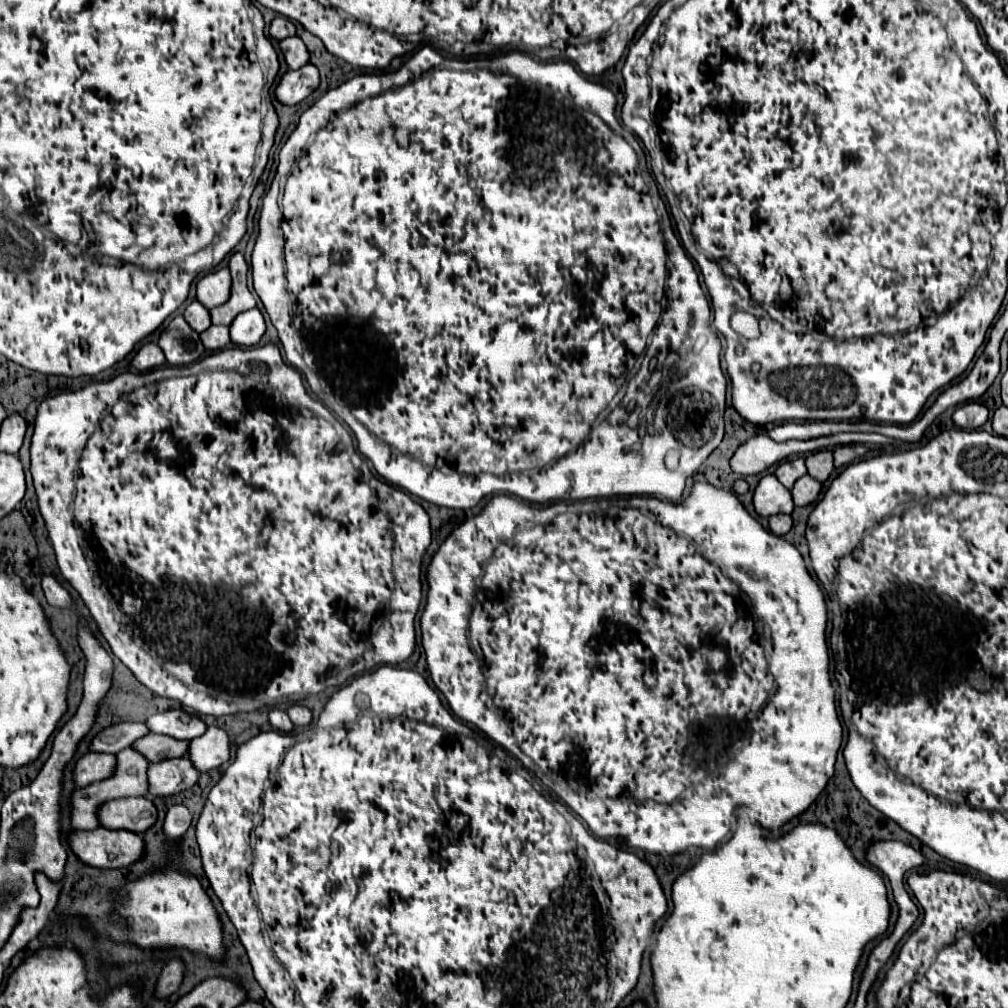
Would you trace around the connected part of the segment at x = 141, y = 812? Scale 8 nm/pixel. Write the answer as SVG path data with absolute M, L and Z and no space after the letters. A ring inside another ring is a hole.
M122 797L98 807L98 823L106 829L146 831L156 821L156 807L146 797Z

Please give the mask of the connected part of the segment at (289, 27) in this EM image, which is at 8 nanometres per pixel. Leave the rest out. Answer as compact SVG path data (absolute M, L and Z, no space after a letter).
M276 17L272 23L270 23L270 29L268 29L268 35L272 39L286 39L286 37L292 37L296 35L296 27L292 21L288 21L286 17Z

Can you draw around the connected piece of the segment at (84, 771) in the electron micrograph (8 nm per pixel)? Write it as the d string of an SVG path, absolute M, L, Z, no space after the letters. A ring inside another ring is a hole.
M86 753L80 757L74 765L74 785L86 787L94 781L102 781L114 773L114 755L102 755L102 753Z

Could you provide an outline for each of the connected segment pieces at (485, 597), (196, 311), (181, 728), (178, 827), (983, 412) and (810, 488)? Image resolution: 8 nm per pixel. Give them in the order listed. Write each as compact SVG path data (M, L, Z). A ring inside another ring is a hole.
M694 483L692 493L678 505L678 509L674 509L672 503L664 503L654 497L614 497L528 509L526 503L514 497L494 497L480 515L464 521L450 533L428 567L430 591L420 619L422 645L432 681L448 699L450 709L462 721L482 729L490 739L512 751L516 757L522 759L520 751L524 751L546 775L540 777L542 783L576 815L580 815L594 835L602 839L616 837L618 843L634 849L674 855L694 845L710 851L732 831L734 821L742 811L758 817L758 823L766 829L778 829L792 817L806 811L826 787L830 773L834 773L842 727L836 713L834 687L828 675L824 593L806 571L798 549L786 539L774 537L756 519L752 519L734 493L716 489L708 483ZM526 521L546 521L546 525L526 525L526 529L518 529L516 533L516 527ZM678 521L682 521L682 533L674 529ZM706 597L730 597L730 605L722 605L722 617L706 615ZM766 645L772 645L772 657L768 657ZM682 785L686 785L686 789L694 789L694 793L686 793L686 797L682 797Z
M192 301L192 303L186 307L184 319L186 319L186 323L188 323L196 333L202 333L202 331L206 331L206 329L212 325L212 323L210 323L210 313L208 313L208 309L206 309L202 303L198 303L198 301Z
M170 709L170 711L158 713L146 721L146 727L152 733L168 735L184 741L200 737L206 731L206 725L196 715L190 715L182 709Z
M172 805L166 811L164 823L162 823L162 833L168 841L180 841L182 835L188 831L192 823L192 815L184 805Z
M972 401L972 403L960 405L954 411L952 419L960 429L980 429L988 421L988 409L982 403Z
M810 475L800 477L800 479L794 483L792 491L790 491L790 493L792 493L792 501L794 501L794 505L796 505L796 507L804 507L804 505L816 501L820 489L822 489L822 483L814 481Z

